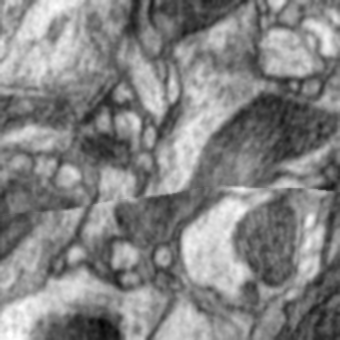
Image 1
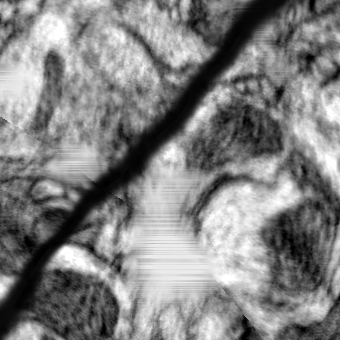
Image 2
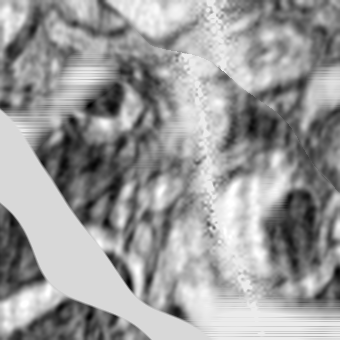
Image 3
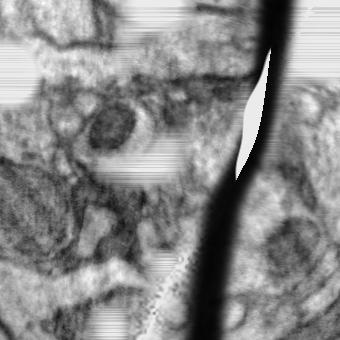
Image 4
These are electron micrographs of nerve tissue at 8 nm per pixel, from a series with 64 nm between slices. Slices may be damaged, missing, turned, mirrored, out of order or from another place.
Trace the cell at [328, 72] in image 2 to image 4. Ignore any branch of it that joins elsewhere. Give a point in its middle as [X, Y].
[305, 102]

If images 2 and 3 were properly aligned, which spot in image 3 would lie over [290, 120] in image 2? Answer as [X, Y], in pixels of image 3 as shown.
[328, 149]

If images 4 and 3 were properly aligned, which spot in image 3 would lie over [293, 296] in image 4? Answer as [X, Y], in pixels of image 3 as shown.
[293, 274]

